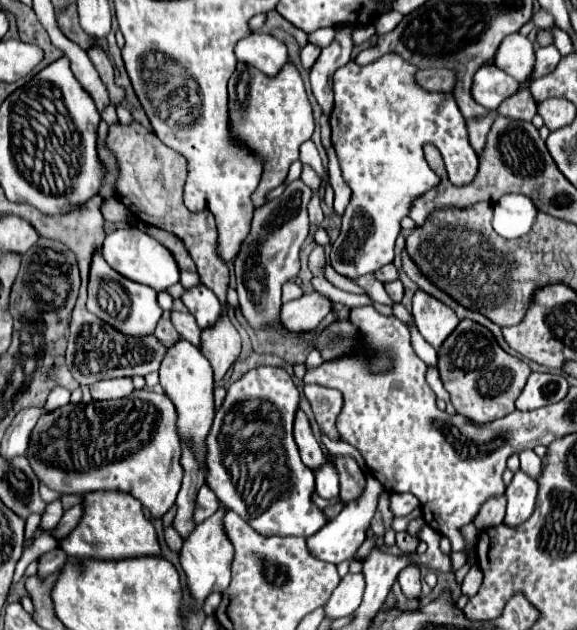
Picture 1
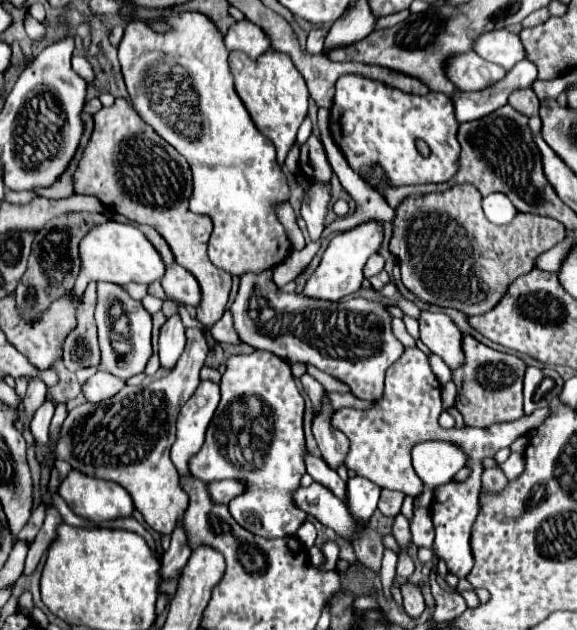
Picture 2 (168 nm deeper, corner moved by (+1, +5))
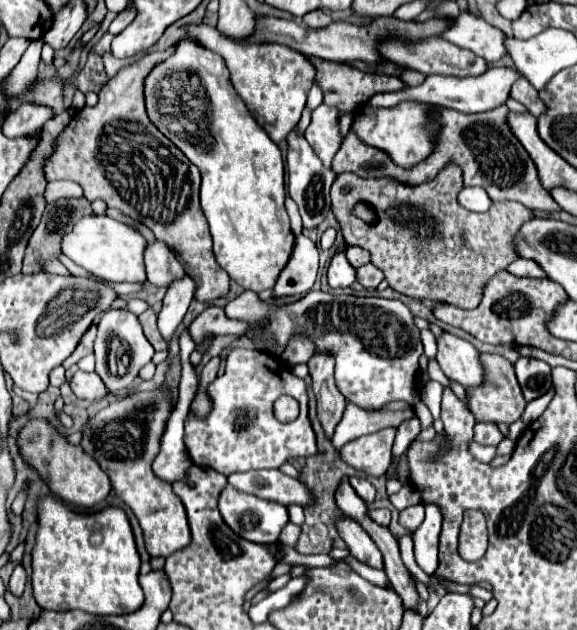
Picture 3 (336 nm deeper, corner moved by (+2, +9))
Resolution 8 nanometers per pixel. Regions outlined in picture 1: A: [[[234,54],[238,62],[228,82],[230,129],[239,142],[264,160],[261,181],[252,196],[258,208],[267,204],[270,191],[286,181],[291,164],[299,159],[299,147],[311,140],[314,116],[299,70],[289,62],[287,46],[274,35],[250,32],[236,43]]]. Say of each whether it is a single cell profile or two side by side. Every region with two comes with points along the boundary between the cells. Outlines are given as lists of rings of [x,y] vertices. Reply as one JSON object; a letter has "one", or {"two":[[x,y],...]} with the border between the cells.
{"A":{"two":[[238,62],[251,64],[269,76],[275,74],[288,62]]}}

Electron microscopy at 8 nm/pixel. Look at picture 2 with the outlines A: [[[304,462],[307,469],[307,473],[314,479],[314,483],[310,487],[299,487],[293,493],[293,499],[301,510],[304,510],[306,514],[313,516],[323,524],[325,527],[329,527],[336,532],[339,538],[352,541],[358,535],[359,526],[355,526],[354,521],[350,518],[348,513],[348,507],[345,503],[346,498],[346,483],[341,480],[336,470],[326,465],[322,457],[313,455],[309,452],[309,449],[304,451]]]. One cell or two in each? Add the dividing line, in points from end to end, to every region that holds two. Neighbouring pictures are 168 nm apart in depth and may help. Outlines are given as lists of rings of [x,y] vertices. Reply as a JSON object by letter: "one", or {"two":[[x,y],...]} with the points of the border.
{"A":{"two":[[315,482],[317,481],[327,486],[344,501]]}}

